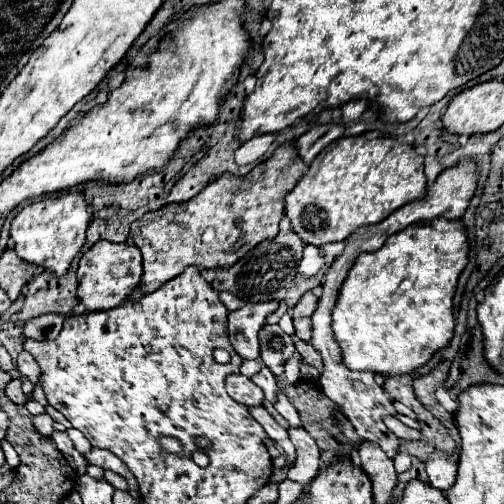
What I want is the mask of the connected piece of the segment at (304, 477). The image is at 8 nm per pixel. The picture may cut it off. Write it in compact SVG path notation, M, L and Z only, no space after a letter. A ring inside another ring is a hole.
M290 428L288 434L290 434L292 444L296 446L296 460L288 468L286 476L300 484L308 484L320 468L320 464L318 464L320 448L316 446L312 436L304 428Z

